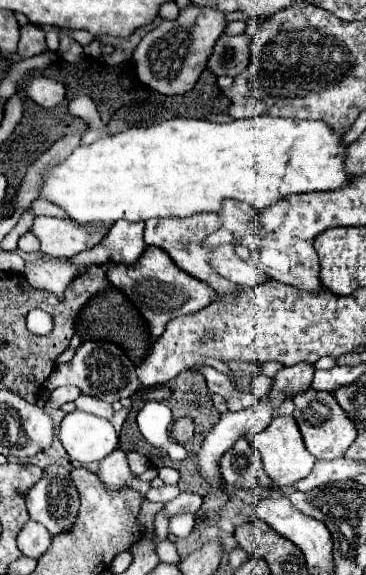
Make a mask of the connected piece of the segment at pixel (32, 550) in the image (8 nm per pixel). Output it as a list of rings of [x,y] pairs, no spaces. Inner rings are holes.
[[[28,520],[24,524],[24,528],[20,530],[16,542],[18,542],[18,550],[24,556],[38,558],[38,556],[42,556],[48,550],[50,540],[52,540],[52,536],[50,536],[50,532],[42,524]]]

